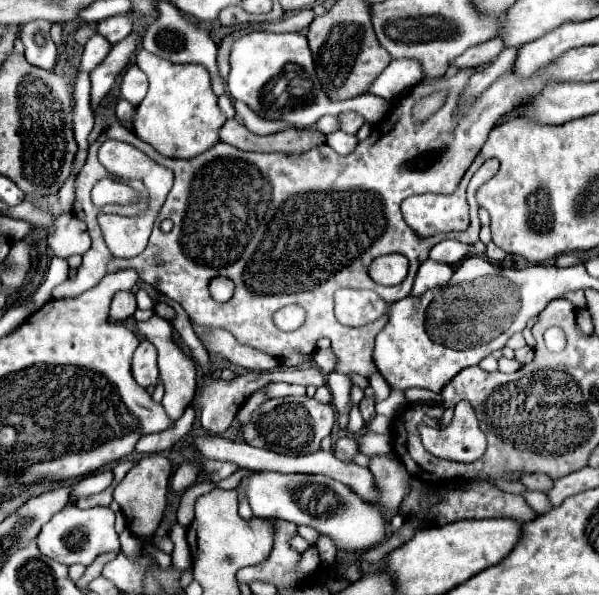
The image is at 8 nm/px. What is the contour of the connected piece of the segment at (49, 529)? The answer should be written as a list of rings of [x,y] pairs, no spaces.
[[[69,503],[59,513],[55,513],[49,523],[43,525],[37,537],[37,545],[43,555],[59,563],[91,565],[99,555],[119,551],[119,537],[115,533],[115,513],[109,507],[79,509],[75,503]]]

